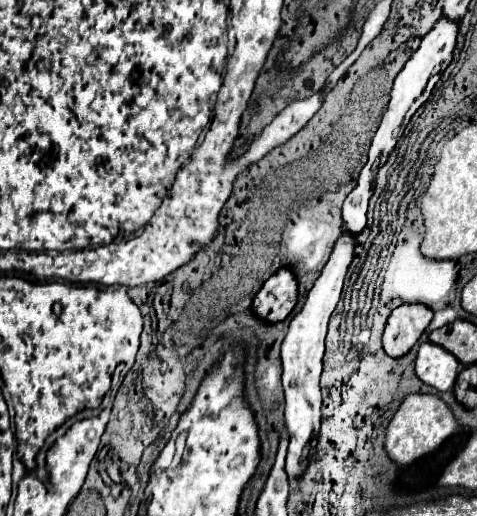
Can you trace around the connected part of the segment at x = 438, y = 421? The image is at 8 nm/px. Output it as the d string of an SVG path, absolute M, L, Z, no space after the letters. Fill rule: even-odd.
M410 394L394 414L386 432L386 452L398 464L412 464L414 460L434 452L446 438L458 430L458 420L446 402L434 394Z

